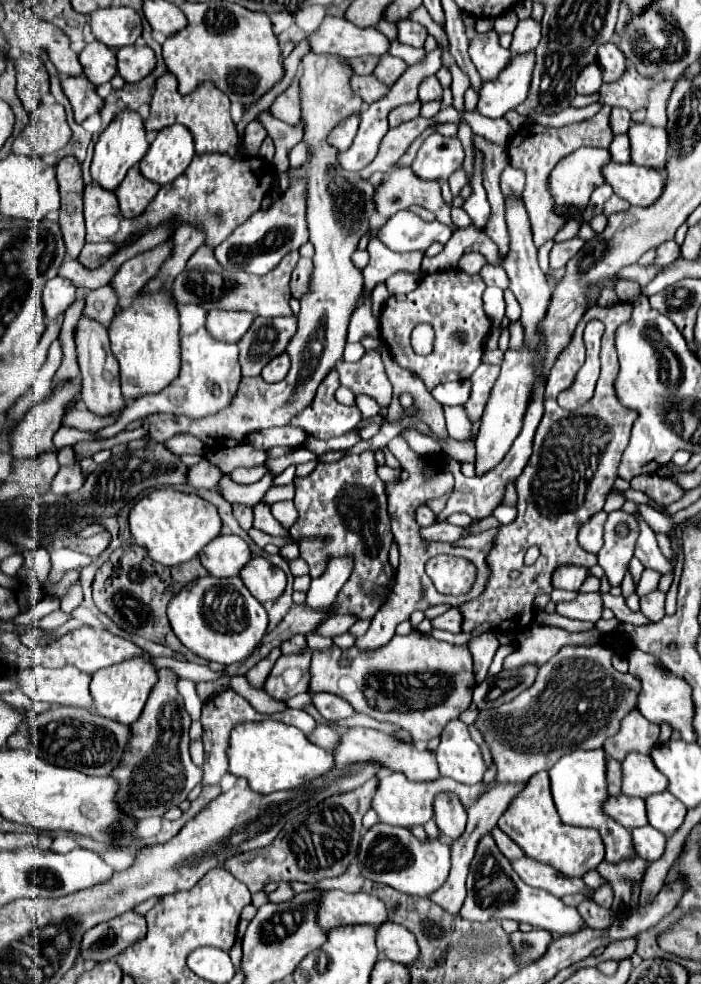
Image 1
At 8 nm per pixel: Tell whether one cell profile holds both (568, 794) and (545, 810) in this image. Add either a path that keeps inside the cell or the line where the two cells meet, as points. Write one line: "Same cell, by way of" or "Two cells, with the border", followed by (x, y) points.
Two cells, with the border (548, 772), (552, 798), (561, 821), (575, 827), (596, 829), (601, 834), (601, 839), (605, 846), (604, 862)

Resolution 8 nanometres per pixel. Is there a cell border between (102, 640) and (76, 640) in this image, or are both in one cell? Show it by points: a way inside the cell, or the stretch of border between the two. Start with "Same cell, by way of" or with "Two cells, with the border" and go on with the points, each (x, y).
Same cell, by way of (89, 637)

